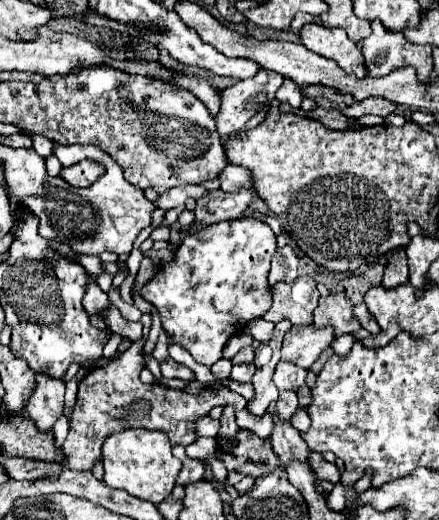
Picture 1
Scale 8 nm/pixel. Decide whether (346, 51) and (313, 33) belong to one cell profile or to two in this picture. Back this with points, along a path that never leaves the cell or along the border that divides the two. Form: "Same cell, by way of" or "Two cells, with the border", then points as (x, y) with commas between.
Same cell, by way of (319, 46)

